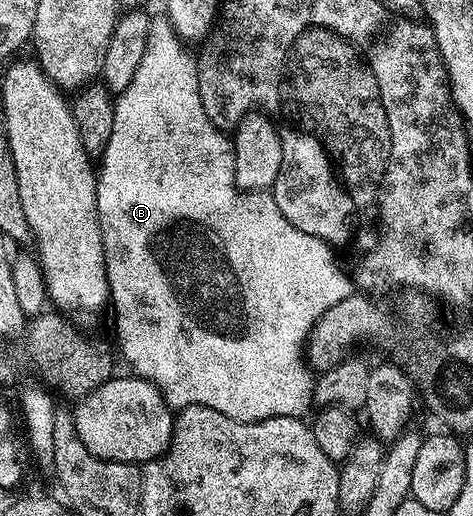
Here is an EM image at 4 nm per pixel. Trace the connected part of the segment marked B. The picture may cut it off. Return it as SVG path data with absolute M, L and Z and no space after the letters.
M157 16L151 17L150 31L148 32L148 48L144 48L144 56L140 60L140 68L136 68L136 76L132 80L132 84L128 84L128 88L124 88L124 92L117 95L114 104L114 119L112 120L112 140L108 140L108 148L104 148L104 152L100 156L100 165L96 170L98 180L98 187L96 188L96 208L98 209L98 219L100 220L100 228L102 229L106 283L110 289L108 302L111 307L114 305L114 330L118 333L119 342L117 342L117 345L120 347L121 357L123 354L126 357L127 364L134 369L131 371L137 377L147 378L148 381L154 383L166 395L166 403L175 412L188 408L189 406L203 406L204 408L216 408L216 412L224 412L224 416L228 416L232 420L240 420L241 422L263 422L276 416L302 418L305 415L305 410L309 406L312 406L314 402L314 384L316 381L315 375L307 369L302 359L306 337L310 335L310 329L316 324L316 320L320 320L320 316L324 316L324 312L328 312L328 308L332 308L332 304L340 304L340 300L351 297L352 290L350 288L352 289L352 278L347 271L345 274L334 263L334 255L336 254L330 244L322 239L318 239L316 236L304 235L298 231L278 211L276 205L271 204L269 201L267 201L268 203L262 202L259 206L249 206L248 203L242 202L243 195L240 193L237 184L234 183L234 147L231 141L221 131L211 125L204 114L204 107L200 100L200 92L197 91L197 68L195 61L193 59L188 60L178 45L180 45L180 42L177 34L170 27L170 19L165 16L159 16L159 18Z

